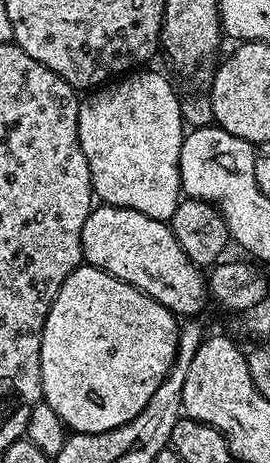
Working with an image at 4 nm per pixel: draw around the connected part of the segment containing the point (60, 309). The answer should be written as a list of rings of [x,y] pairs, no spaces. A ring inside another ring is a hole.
[[[85,263],[64,279],[40,343],[42,396],[74,433],[112,431],[140,415],[174,366],[179,318],[136,287]]]

